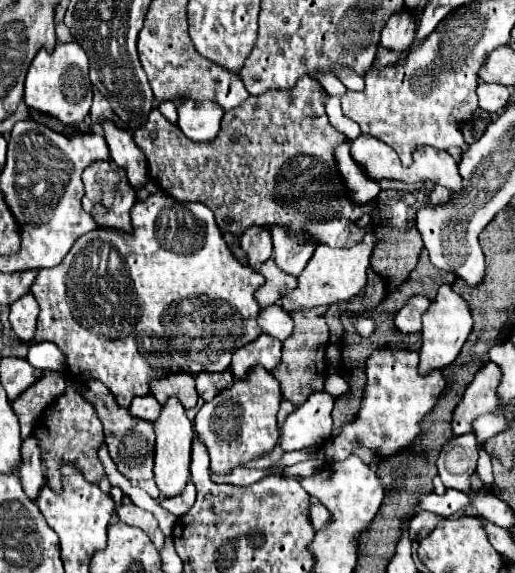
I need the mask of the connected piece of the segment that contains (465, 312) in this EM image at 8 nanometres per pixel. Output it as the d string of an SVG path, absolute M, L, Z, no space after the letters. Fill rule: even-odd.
M442 285L438 289L438 297L434 299L430 309L422 317L420 373L424 375L432 369L444 369L446 365L450 365L458 357L470 331L472 331L472 315L470 315L468 305L464 301L460 301L460 295L456 295L451 285Z

